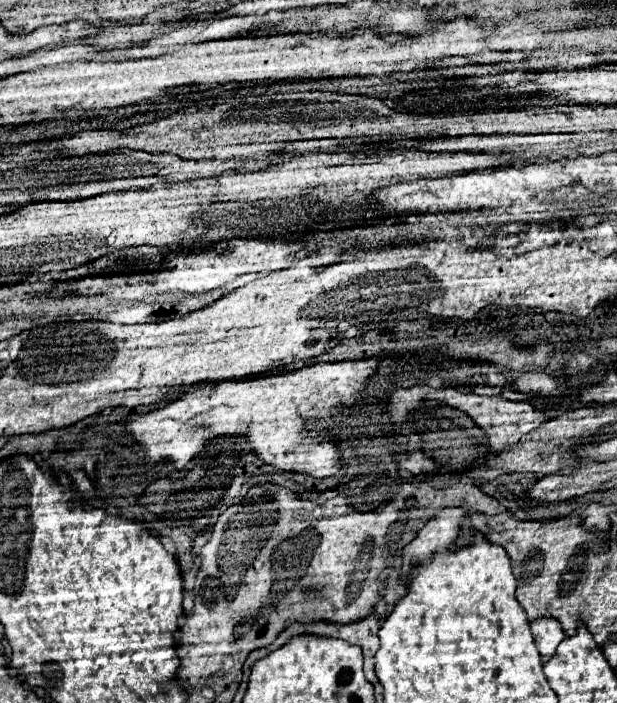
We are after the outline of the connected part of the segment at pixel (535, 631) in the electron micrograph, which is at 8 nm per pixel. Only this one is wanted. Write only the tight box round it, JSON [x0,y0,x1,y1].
[532,619,566,663]

